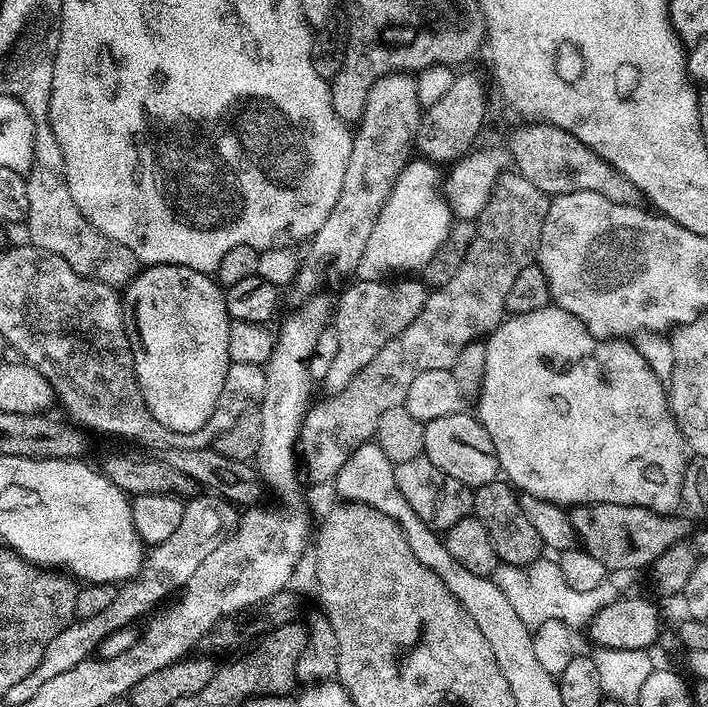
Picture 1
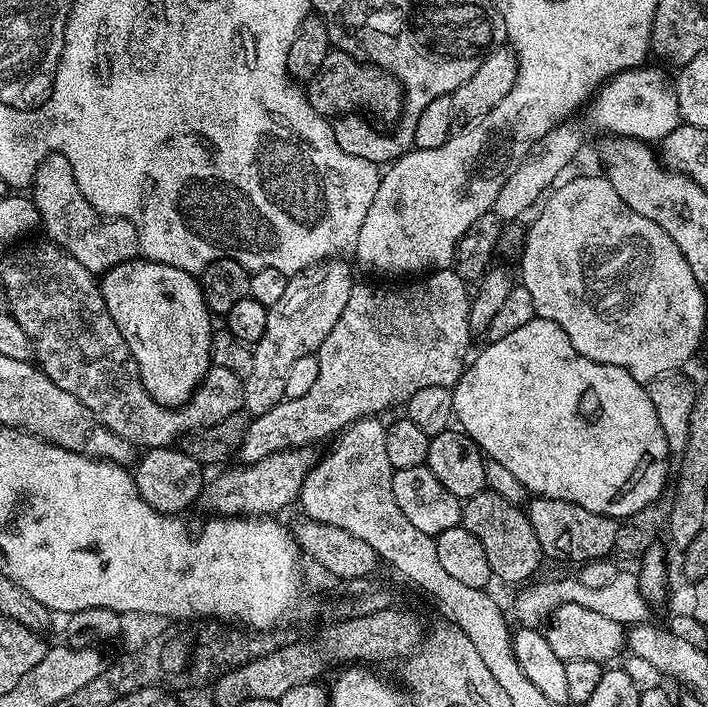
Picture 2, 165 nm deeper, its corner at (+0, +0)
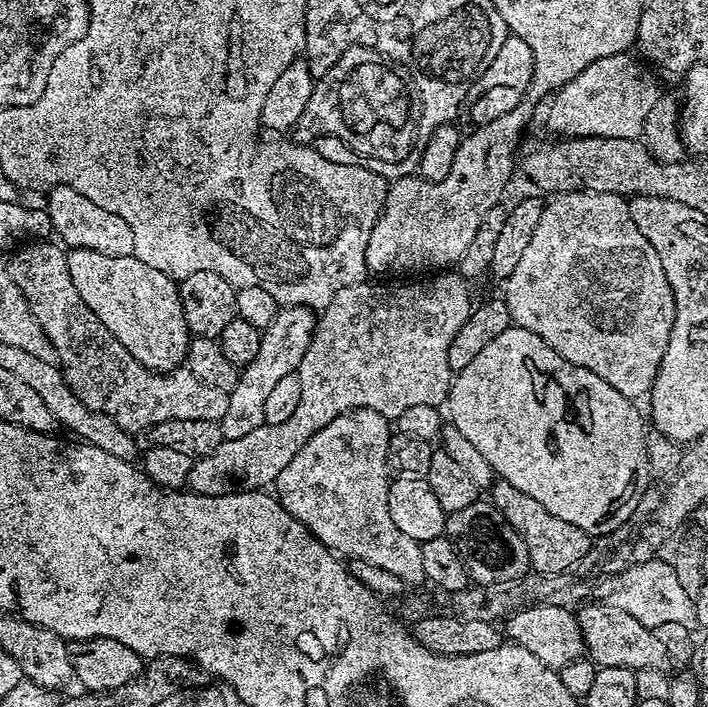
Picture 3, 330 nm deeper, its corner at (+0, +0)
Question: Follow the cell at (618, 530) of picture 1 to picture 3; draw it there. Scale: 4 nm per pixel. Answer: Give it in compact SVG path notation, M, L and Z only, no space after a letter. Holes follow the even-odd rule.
M497 479L490 489L490 502L502 514L502 518L510 522L518 538L526 542L526 554L533 573L556 575L565 572L590 550L593 537L578 530L578 526L570 526L570 522L562 522L562 518L554 518L554 514L550 514L542 502L530 498L530 494L522 494L522 490L518 490L518 486L510 486L510 482Z

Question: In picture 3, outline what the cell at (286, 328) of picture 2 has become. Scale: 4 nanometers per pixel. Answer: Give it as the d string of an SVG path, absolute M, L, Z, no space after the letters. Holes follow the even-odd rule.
M284 306L279 309L274 318L274 322L269 328L263 329L262 346L258 346L258 358L254 358L254 362L243 365L240 380L233 386L229 393L227 412L221 420L223 426L224 439L233 440L234 438L242 438L243 435L250 434L256 430L258 426L264 424L267 397L272 389L282 378L286 378L286 374L296 372L300 367L302 358L306 354L306 350L312 341L312 335L316 332L318 316L311 307L308 306Z

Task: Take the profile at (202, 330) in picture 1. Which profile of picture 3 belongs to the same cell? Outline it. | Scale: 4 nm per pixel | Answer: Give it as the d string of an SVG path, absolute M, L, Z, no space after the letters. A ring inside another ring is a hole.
M73 248L68 252L68 265L70 276L74 278L74 286L78 286L78 294L82 294L82 302L98 314L102 326L142 362L142 366L149 368L151 372L171 374L181 367L188 358L188 346L190 333L186 314L182 310L180 301L180 289L177 281L171 276L162 274L162 270L154 270L154 266L146 266L136 256L123 256L122 258L110 258L110 254L98 254L92 250Z

